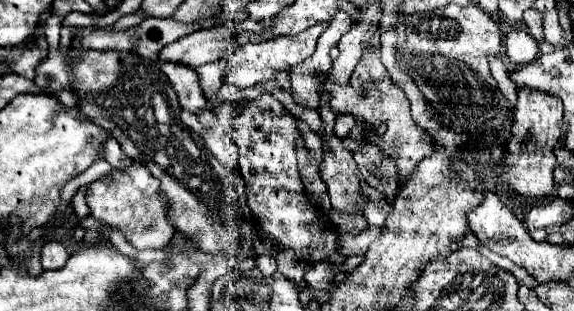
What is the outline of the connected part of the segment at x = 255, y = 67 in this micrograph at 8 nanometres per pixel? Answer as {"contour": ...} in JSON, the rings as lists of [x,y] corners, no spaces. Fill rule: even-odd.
{"contour":[[[329,22],[325,24],[317,24],[313,28],[303,30],[297,36],[275,36],[267,42],[261,44],[245,44],[241,48],[237,48],[235,52],[229,54],[229,66],[231,66],[231,82],[237,88],[247,88],[247,86],[255,86],[255,84],[263,84],[267,80],[271,80],[275,76],[277,70],[283,68],[293,68],[297,64],[301,64],[305,58],[309,58],[315,52],[315,44],[319,34],[329,26]]]}

